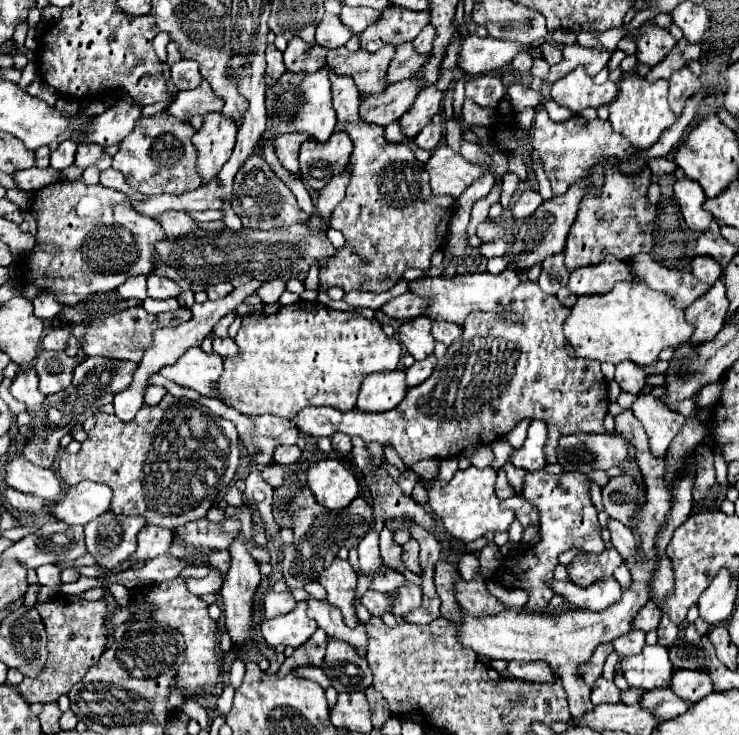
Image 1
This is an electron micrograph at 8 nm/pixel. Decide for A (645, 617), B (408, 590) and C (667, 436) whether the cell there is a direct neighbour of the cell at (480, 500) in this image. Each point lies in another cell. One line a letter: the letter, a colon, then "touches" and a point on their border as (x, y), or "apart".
A: apart
B: apart
C: apart

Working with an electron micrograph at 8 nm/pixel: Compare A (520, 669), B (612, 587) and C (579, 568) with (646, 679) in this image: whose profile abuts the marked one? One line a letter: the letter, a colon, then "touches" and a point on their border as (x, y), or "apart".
A: apart
B: apart
C: apart

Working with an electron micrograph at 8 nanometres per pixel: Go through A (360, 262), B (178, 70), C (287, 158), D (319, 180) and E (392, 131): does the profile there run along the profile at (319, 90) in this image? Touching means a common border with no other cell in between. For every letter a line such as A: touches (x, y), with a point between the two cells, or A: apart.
A: touches (331, 97)
B: apart
C: touches (294, 132)
D: touches (320, 141)
E: apart

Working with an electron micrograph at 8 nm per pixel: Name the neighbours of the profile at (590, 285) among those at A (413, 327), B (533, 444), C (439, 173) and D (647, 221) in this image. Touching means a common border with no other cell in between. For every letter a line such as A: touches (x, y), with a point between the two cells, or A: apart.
A: apart
B: apart
C: apart
D: touches (600, 261)

